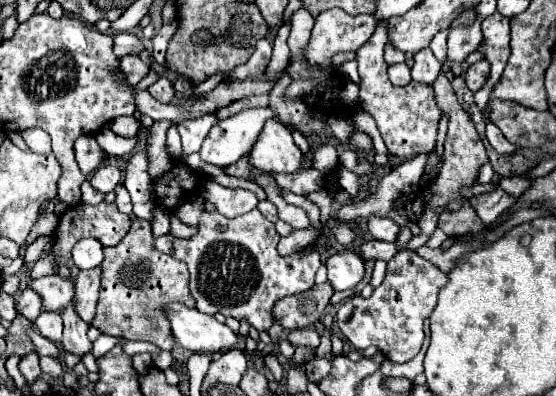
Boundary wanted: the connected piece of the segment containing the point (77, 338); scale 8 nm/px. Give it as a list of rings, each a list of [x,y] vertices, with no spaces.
[[[68,304],[68,310],[62,314],[64,318],[64,338],[62,338],[62,350],[72,352],[76,356],[84,356],[92,350],[92,342],[88,340],[88,324],[80,322],[76,318],[76,312],[72,312],[72,304]]]

